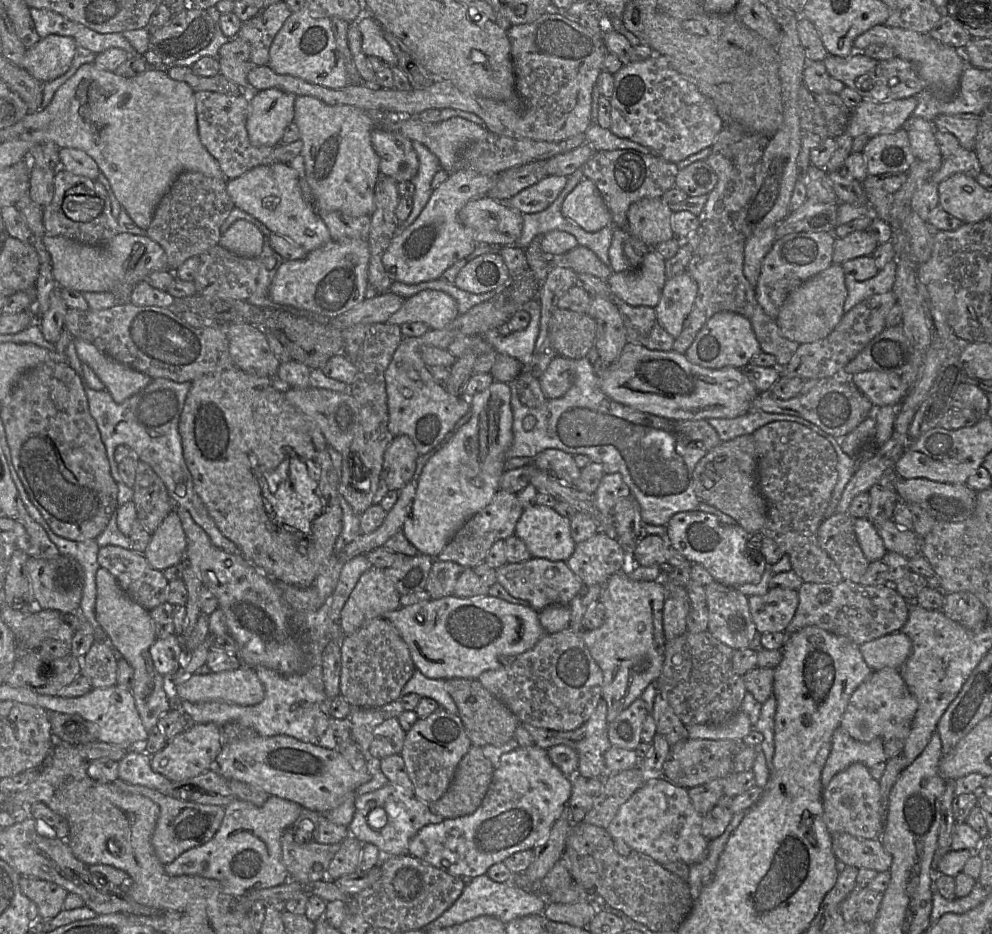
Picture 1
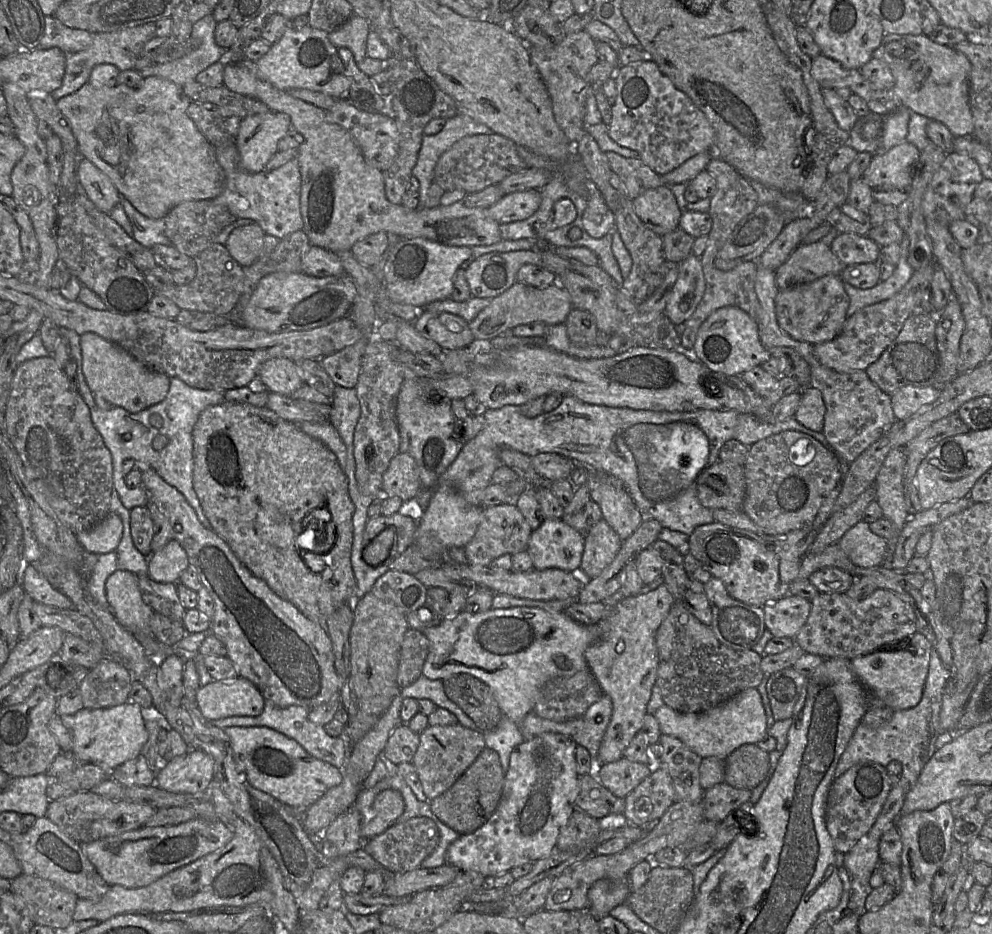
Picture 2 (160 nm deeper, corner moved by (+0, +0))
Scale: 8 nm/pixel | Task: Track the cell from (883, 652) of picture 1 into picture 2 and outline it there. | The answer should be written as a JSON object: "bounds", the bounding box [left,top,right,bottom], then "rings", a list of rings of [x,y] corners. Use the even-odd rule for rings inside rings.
{"bounds":[851,632,932,711],"rings":[[[915,632],[905,641],[902,647],[893,651],[875,652],[859,656],[851,661],[854,673],[858,676],[868,692],[884,706],[894,711],[911,709],[917,706],[922,698],[925,681],[928,674],[932,644],[921,633]],[[906,643],[909,644],[906,646]],[[914,647],[912,651],[909,649]]]}

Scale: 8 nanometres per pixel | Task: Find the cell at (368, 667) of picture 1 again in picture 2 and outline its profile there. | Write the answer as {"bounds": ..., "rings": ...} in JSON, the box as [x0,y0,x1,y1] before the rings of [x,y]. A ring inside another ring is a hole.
{"bounds":[397,629,429,689],"rings":[[[409,629],[404,634],[399,654],[397,684],[403,689],[420,675],[429,651],[429,641],[420,631]]]}

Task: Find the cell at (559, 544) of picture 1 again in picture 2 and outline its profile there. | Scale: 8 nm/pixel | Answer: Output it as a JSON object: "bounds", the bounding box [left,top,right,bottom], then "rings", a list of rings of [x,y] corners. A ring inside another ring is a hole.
{"bounds":[527,518,584,575],"rings":[[[546,518],[539,528],[532,531],[527,550],[534,568],[537,570],[557,568],[579,575],[584,550],[584,535],[566,524],[562,519]]]}

